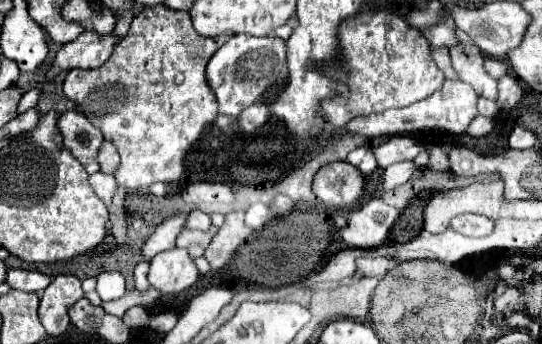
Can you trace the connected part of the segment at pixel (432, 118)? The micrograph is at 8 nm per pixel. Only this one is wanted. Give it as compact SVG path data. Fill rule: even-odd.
M445 80L443 88L433 92L429 98L423 98L405 108L391 108L379 114L353 118L347 124L347 130L351 134L361 134L361 136L397 136L405 132L417 132L417 130L445 130L451 134L463 134L475 116L477 116L475 90L461 80Z

